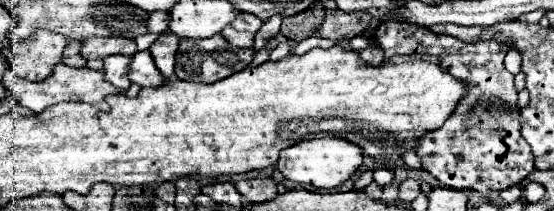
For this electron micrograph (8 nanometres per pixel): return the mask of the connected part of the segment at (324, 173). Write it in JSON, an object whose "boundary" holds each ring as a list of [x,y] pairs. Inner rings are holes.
{"boundary":[[[314,138],[284,148],[280,152],[276,168],[286,180],[310,184],[320,190],[332,190],[344,184],[360,164],[362,164],[362,148],[358,148],[356,144],[350,144],[344,138]]]}

